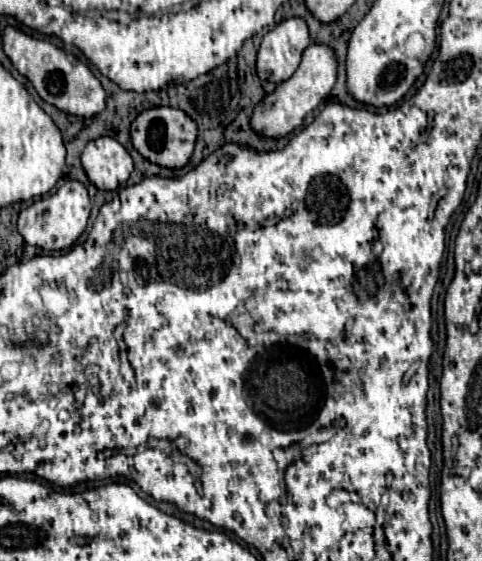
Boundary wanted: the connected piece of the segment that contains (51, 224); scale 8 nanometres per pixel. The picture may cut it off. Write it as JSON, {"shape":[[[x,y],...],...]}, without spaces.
{"shape":[[[67,181],[53,195],[39,199],[31,207],[23,209],[19,213],[17,229],[29,245],[41,247],[47,253],[61,251],[61,249],[71,247],[77,241],[77,237],[85,231],[89,213],[91,213],[91,201],[89,201],[89,195],[87,195],[87,189],[83,187],[83,183]]]}

